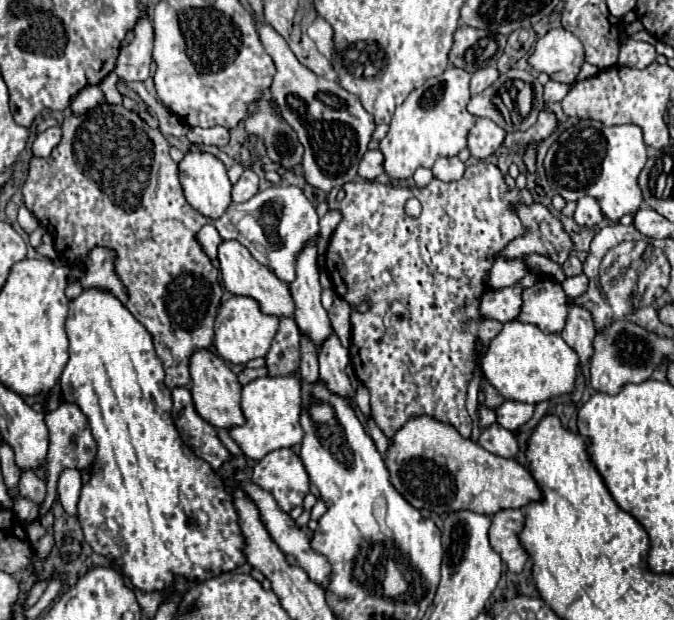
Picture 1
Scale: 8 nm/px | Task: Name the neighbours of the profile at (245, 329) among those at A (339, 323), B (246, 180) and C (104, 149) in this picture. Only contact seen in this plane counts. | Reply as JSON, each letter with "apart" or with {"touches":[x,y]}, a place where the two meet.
{"A":"apart","B":"apart","C":{"touches":[214,323]}}

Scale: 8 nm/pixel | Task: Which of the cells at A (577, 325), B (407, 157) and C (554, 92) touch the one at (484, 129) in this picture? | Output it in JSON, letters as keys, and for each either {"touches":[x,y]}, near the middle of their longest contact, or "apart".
{"A":"apart","B":{"touches":[469,132]},"C":"apart"}

